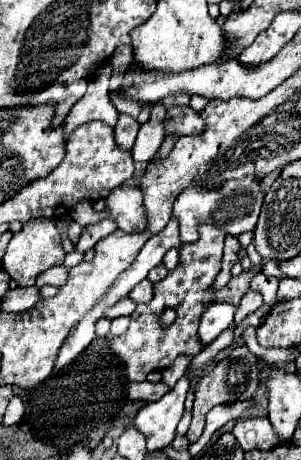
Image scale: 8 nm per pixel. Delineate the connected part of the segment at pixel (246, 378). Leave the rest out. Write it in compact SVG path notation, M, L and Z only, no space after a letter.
M237 346L231 356L215 366L213 372L201 376L201 380L195 384L195 404L193 404L193 420L189 426L189 440L195 442L205 426L205 416L207 412L217 406L217 404L227 404L227 402L243 402L251 400L255 390L259 388L259 368L257 368L257 358L249 352L247 346Z

